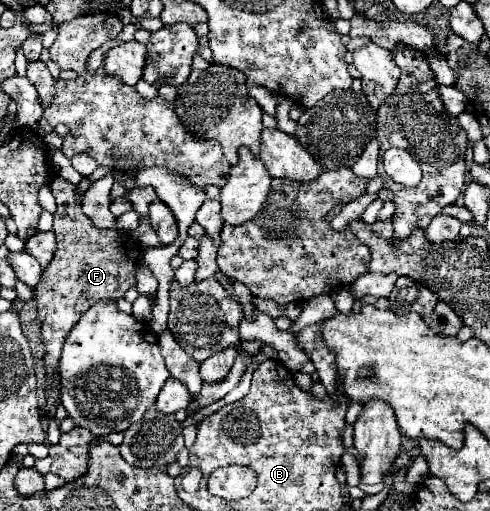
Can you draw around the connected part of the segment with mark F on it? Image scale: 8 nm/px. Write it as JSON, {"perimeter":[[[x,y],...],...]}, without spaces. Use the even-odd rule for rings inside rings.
{"perimeter":[[[53,176],[53,180],[51,180],[51,192],[53,192],[53,196],[55,196],[55,200],[57,200],[57,212],[55,212],[55,222],[53,222],[53,232],[55,232],[55,236],[57,236],[57,250],[55,250],[55,256],[53,256],[51,264],[43,270],[43,276],[41,276],[41,280],[39,280],[37,288],[35,288],[35,302],[37,302],[37,316],[39,316],[39,322],[41,322],[41,340],[43,340],[43,344],[45,344],[45,368],[47,368],[47,386],[45,386],[45,392],[47,392],[47,404],[49,404],[49,406],[57,406],[57,404],[59,404],[59,402],[57,402],[57,398],[59,398],[59,382],[55,382],[55,378],[57,378],[59,354],[61,354],[61,348],[63,348],[63,340],[67,338],[67,332],[71,332],[71,328],[79,322],[79,318],[83,316],[83,312],[87,312],[87,308],[91,308],[91,306],[97,304],[97,302],[107,302],[107,300],[115,302],[115,300],[123,298],[129,288],[135,286],[135,268],[137,268],[137,256],[141,253],[141,248],[134,241],[132,236],[126,232],[95,228],[95,224],[91,224],[91,220],[89,220],[89,218],[83,214],[83,210],[81,210],[81,198],[77,196],[77,184],[65,182],[61,176]]]}

